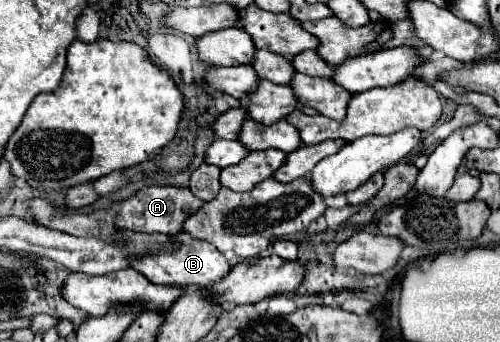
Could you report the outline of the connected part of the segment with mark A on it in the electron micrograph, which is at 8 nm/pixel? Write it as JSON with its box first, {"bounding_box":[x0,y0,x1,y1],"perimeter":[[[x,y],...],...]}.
{"bounding_box":[115,187,205,235],"perimeter":[[[145,187],[137,195],[119,203],[119,215],[115,225],[127,231],[139,233],[167,233],[177,235],[183,229],[183,221],[195,213],[205,201],[199,201],[187,187]]]}

